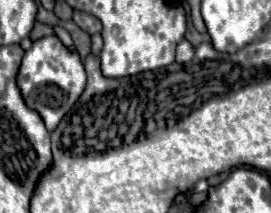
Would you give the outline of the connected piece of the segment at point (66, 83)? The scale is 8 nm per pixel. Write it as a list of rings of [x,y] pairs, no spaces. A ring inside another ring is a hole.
[[[44,36],[32,44],[30,50],[24,52],[18,74],[16,74],[16,84],[20,88],[20,94],[26,102],[28,108],[36,110],[44,124],[46,130],[52,132],[62,116],[74,106],[78,96],[86,88],[86,72],[82,66],[82,60],[76,50],[66,48],[58,36]]]

